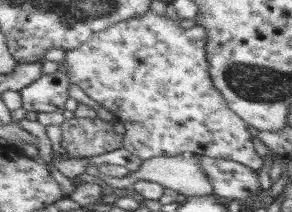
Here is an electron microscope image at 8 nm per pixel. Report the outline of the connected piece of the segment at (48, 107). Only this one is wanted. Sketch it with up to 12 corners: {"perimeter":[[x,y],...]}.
{"perimeter":[[65,72],[43,74],[18,92],[26,111],[65,110]]}

